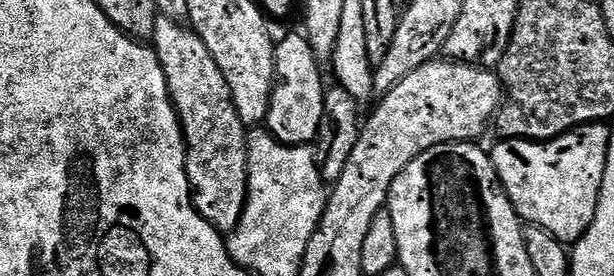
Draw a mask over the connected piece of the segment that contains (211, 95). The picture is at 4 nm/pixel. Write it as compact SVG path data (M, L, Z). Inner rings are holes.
M164 18L158 21L151 28L151 47L157 54L157 62L169 87L169 101L177 111L177 118L181 121L181 133L185 136L185 173L189 183L189 195L193 197L197 213L218 232L228 234L236 228L245 209L245 190L249 177L247 128L235 110L227 78L223 78L215 58L211 58L207 46L203 46L196 32Z

